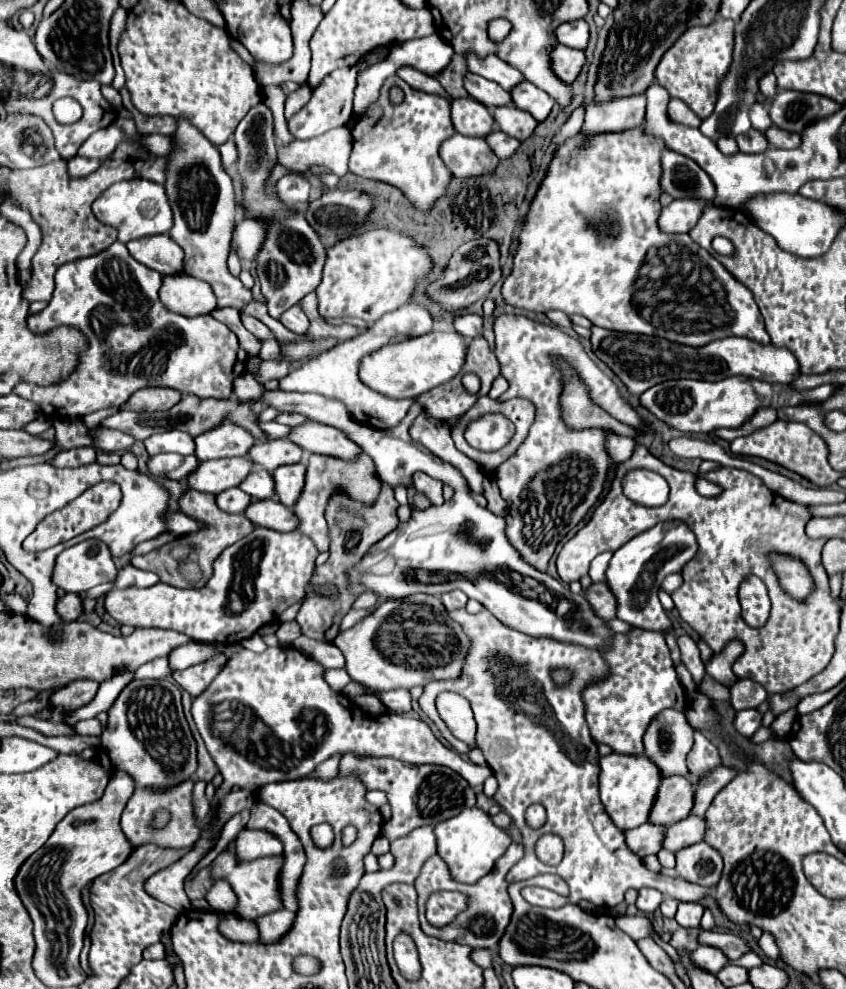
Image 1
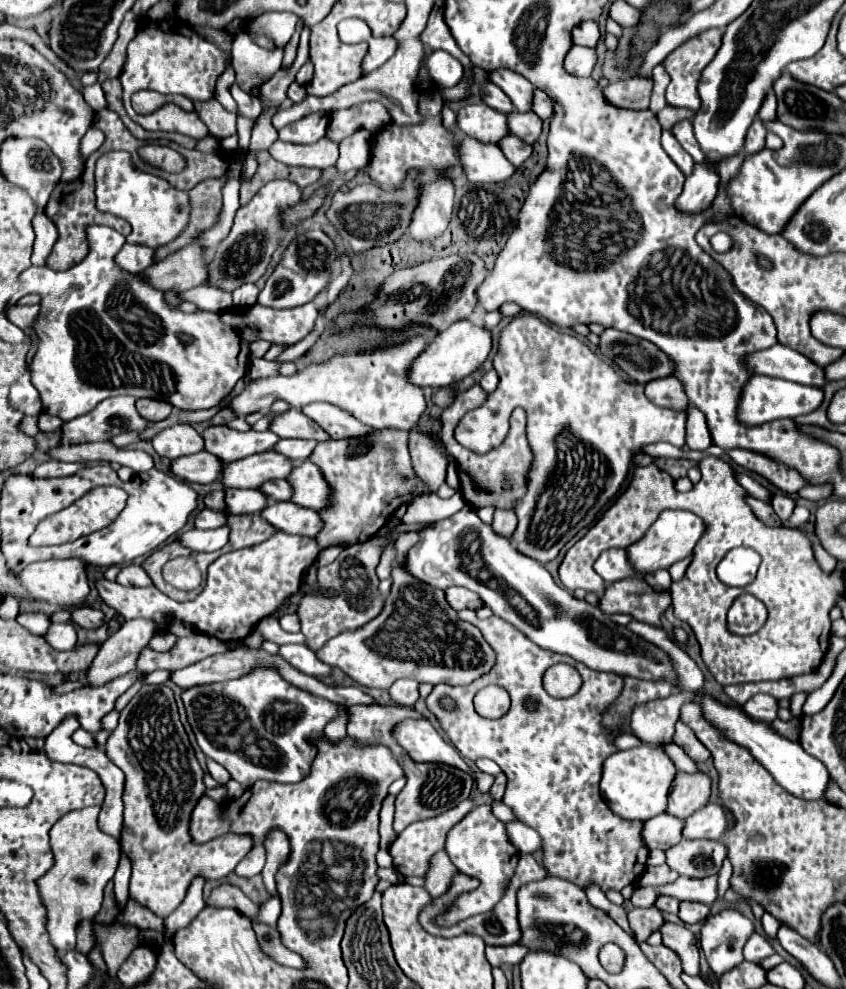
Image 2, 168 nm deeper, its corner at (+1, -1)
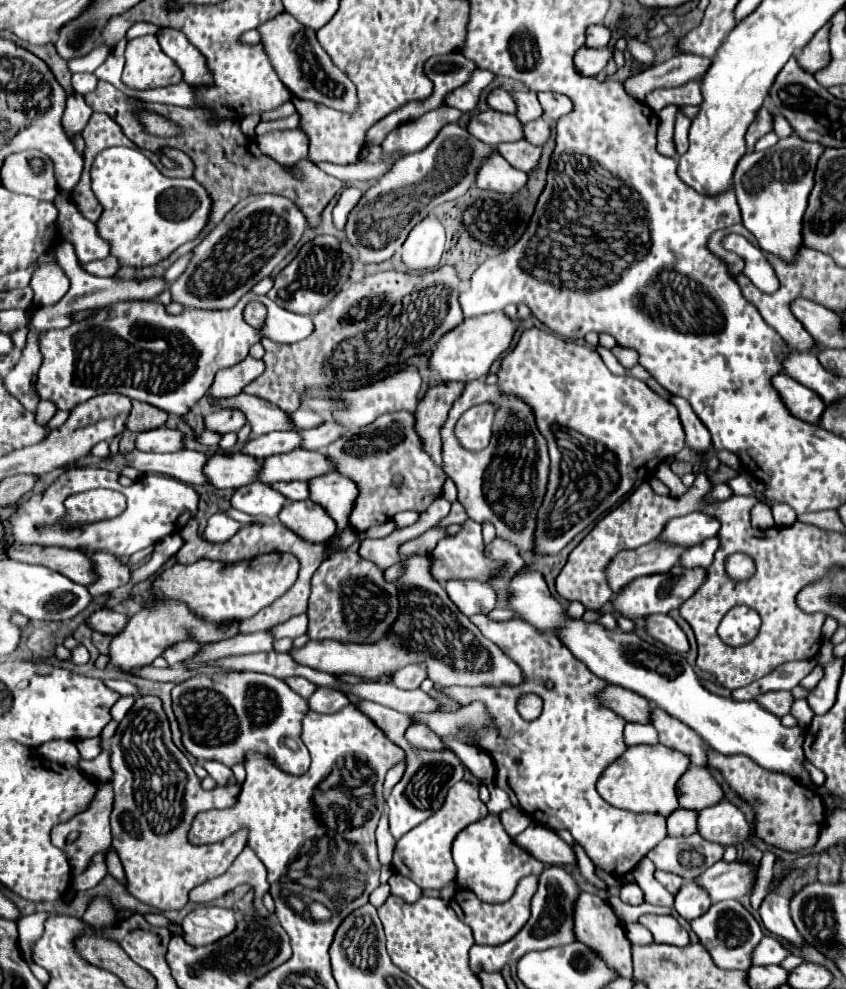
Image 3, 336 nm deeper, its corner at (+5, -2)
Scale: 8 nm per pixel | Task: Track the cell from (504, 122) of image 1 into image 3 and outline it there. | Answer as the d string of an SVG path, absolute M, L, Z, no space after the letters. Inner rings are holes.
M537 119L537 121L529 121L523 125L523 135L531 145L543 145L549 139L551 127L545 119Z

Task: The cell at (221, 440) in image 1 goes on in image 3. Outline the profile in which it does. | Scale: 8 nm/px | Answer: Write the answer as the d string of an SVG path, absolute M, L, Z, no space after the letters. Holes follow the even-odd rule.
M287 431L267 433L267 435L261 435L261 437L247 441L243 445L241 453L249 455L249 457L265 459L265 457L271 457L271 455L277 455L277 453L289 453L289 451L297 449L299 441L301 441L299 433L287 433Z

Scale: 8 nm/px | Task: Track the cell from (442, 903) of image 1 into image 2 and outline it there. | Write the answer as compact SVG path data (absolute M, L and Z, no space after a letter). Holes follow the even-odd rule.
M477 806L473 812L469 812L449 834L447 834L447 846L445 846L451 862L459 868L459 872L477 878L479 880L479 888L463 894L461 898L457 898L453 902L453 906L449 908L447 916L441 916L439 922L449 926L449 924L457 924L471 916L481 914L485 910L491 910L499 900L501 894L505 894L505 888L509 884L509 880L515 874L517 862L519 862L519 852L515 850L515 846L509 842L507 836L507 828L501 820L497 820L491 812L491 806Z

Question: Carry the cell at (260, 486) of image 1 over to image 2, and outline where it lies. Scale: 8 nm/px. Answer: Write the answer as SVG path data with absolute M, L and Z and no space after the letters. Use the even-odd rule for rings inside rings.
M269 480L261 486L261 490L271 500L291 500L291 496L293 496L293 488L287 480Z

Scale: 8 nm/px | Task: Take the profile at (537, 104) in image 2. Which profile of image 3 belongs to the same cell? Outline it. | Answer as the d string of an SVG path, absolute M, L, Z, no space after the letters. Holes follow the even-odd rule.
M537 93L537 97L539 97L539 103L543 107L543 119L549 121L549 123L557 121L559 117L567 115L573 109L571 101L565 95L559 95L559 93Z

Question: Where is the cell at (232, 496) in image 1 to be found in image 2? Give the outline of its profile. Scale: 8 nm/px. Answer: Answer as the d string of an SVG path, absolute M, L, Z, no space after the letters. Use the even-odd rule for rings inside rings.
M229 488L225 492L225 502L231 514L255 514L269 504L261 490L237 490L237 488Z

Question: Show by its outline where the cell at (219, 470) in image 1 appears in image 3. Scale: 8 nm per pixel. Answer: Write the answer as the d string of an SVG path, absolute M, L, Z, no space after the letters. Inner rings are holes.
M295 449L289 453L267 457L257 473L257 479L267 479L267 481L259 481L267 485L277 481L309 481L329 471L333 471L333 465L323 453Z

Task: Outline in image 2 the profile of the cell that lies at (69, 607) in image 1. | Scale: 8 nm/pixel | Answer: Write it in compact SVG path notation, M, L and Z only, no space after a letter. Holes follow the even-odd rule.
M83 604L83 606L79 606L79 608L73 610L71 620L73 620L75 624L79 624L81 628L95 630L95 628L103 626L105 614L103 614L101 610L97 610L97 608L91 608L91 606L85 606L85 604Z

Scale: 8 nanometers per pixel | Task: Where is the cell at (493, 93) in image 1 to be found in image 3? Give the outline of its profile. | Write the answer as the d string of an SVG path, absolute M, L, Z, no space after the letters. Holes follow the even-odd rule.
M493 89L489 93L489 97L487 97L487 103L495 111L503 111L503 113L515 113L517 111L513 95L509 91L505 91L505 89Z

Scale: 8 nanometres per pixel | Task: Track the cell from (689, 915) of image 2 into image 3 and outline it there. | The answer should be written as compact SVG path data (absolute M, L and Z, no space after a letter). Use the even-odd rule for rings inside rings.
M685 883L679 889L679 893L675 895L675 911L687 921L701 917L709 907L711 907L709 895L705 891L701 891L697 885Z

